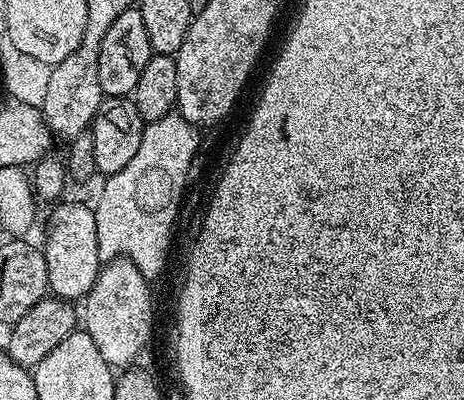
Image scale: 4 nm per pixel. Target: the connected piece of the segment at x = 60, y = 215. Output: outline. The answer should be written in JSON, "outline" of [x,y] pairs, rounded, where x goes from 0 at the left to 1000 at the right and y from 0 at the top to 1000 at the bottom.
{"outline":[[[179,508],[116,510],[110,540],[97,548],[101,563],[101,600],[88,620],[101,665],[101,713],[112,740],[155,753],[177,753],[188,745],[192,723],[213,690],[218,650],[209,613],[209,553],[205,530]]]}

